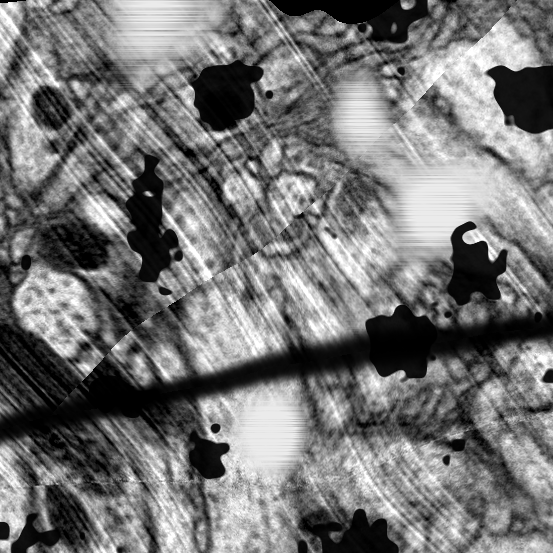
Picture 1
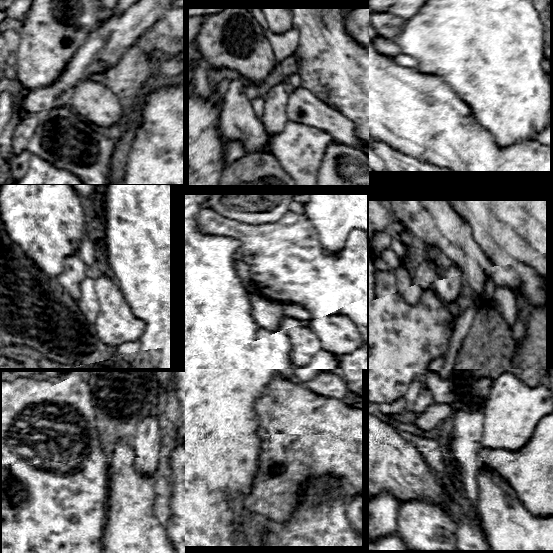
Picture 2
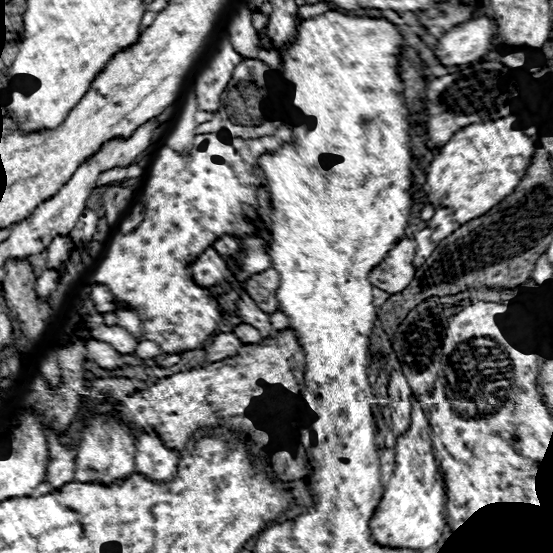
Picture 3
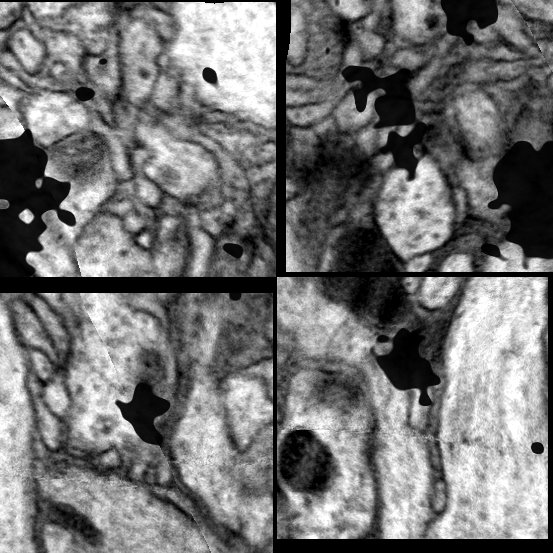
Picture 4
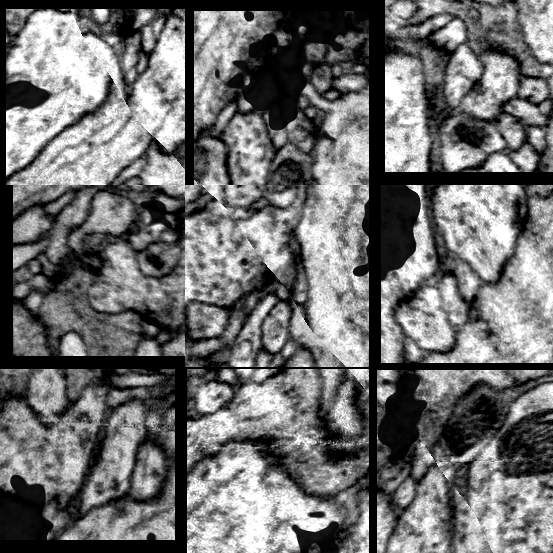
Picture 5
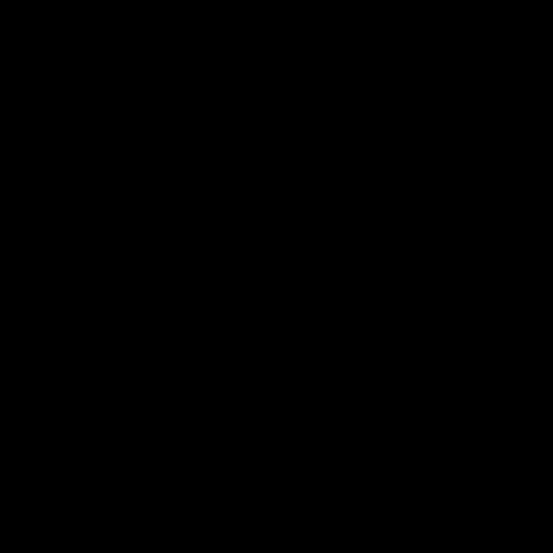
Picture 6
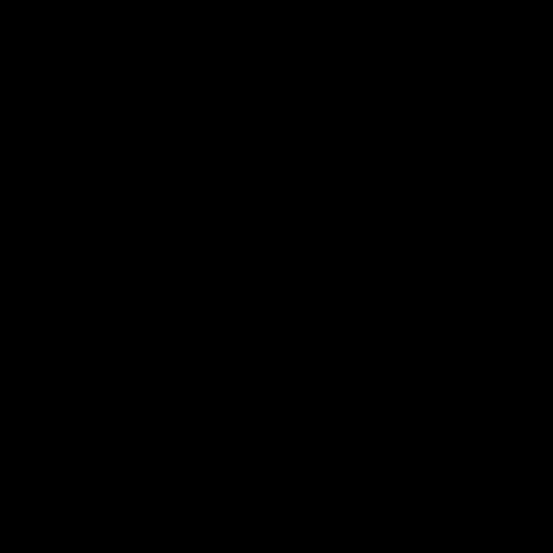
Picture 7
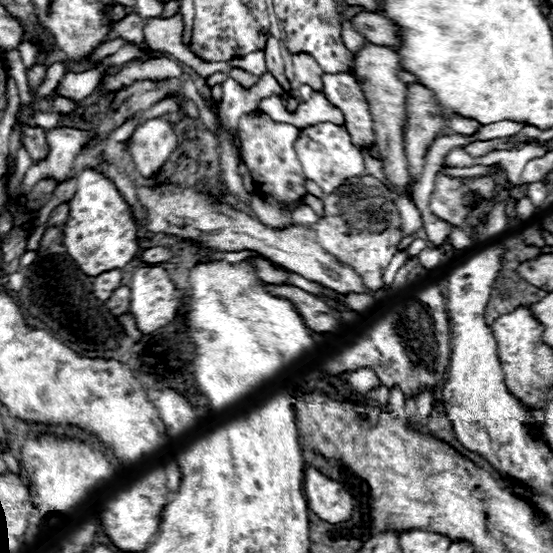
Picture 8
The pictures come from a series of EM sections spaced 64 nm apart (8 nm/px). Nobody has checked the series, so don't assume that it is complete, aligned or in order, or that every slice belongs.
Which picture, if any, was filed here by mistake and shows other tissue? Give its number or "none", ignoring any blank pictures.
none

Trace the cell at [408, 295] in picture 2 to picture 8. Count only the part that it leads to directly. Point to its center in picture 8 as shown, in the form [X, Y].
[430, 258]

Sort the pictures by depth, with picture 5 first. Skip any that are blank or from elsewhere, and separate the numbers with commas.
5, 3, 2, 1, 4, 8

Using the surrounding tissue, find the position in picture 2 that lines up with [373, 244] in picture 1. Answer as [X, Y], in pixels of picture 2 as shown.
[360, 213]

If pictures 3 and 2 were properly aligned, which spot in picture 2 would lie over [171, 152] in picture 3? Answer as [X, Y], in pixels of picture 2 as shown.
[349, 233]

